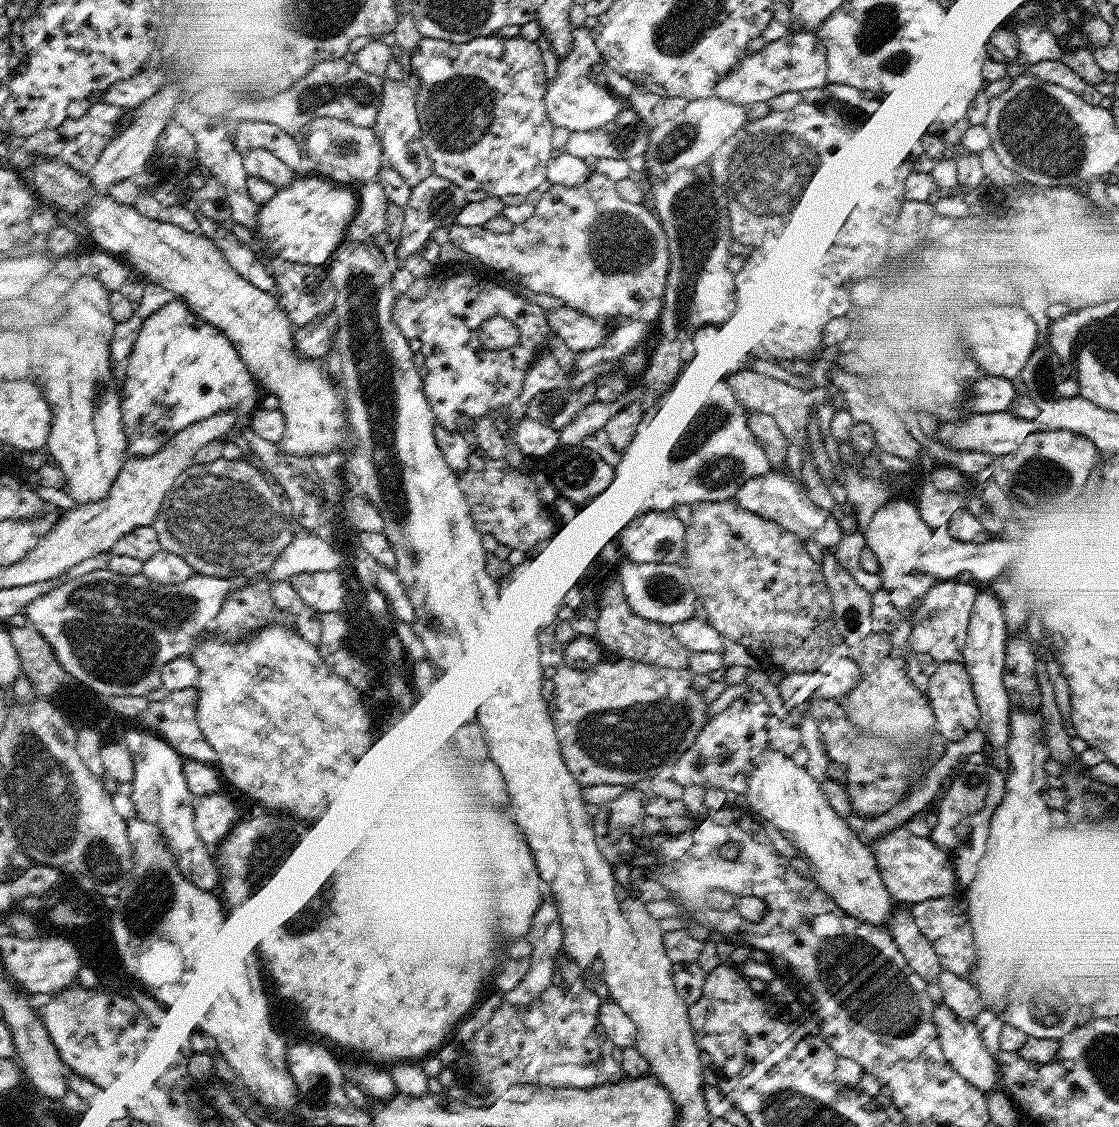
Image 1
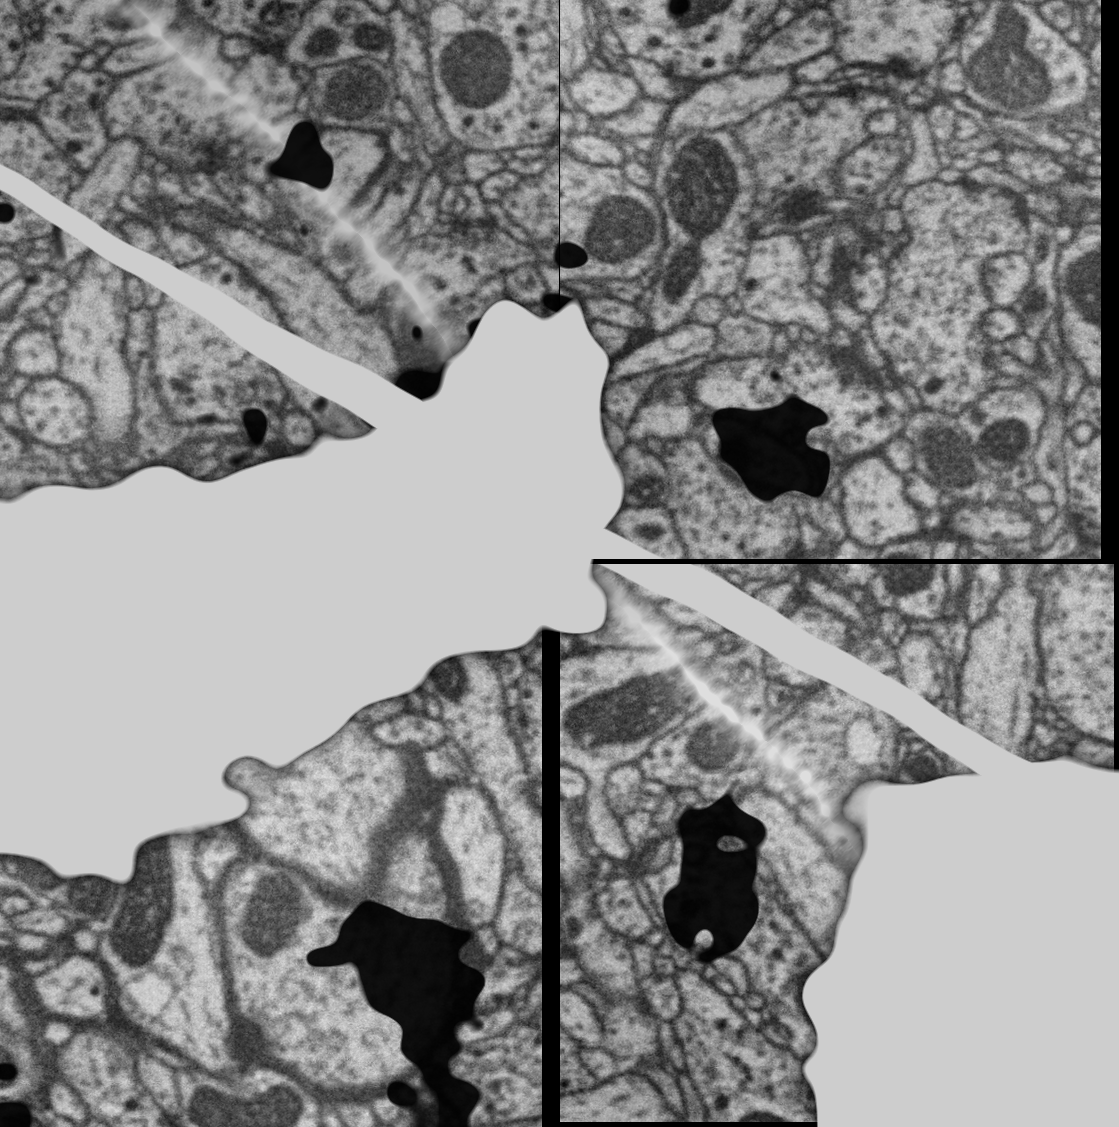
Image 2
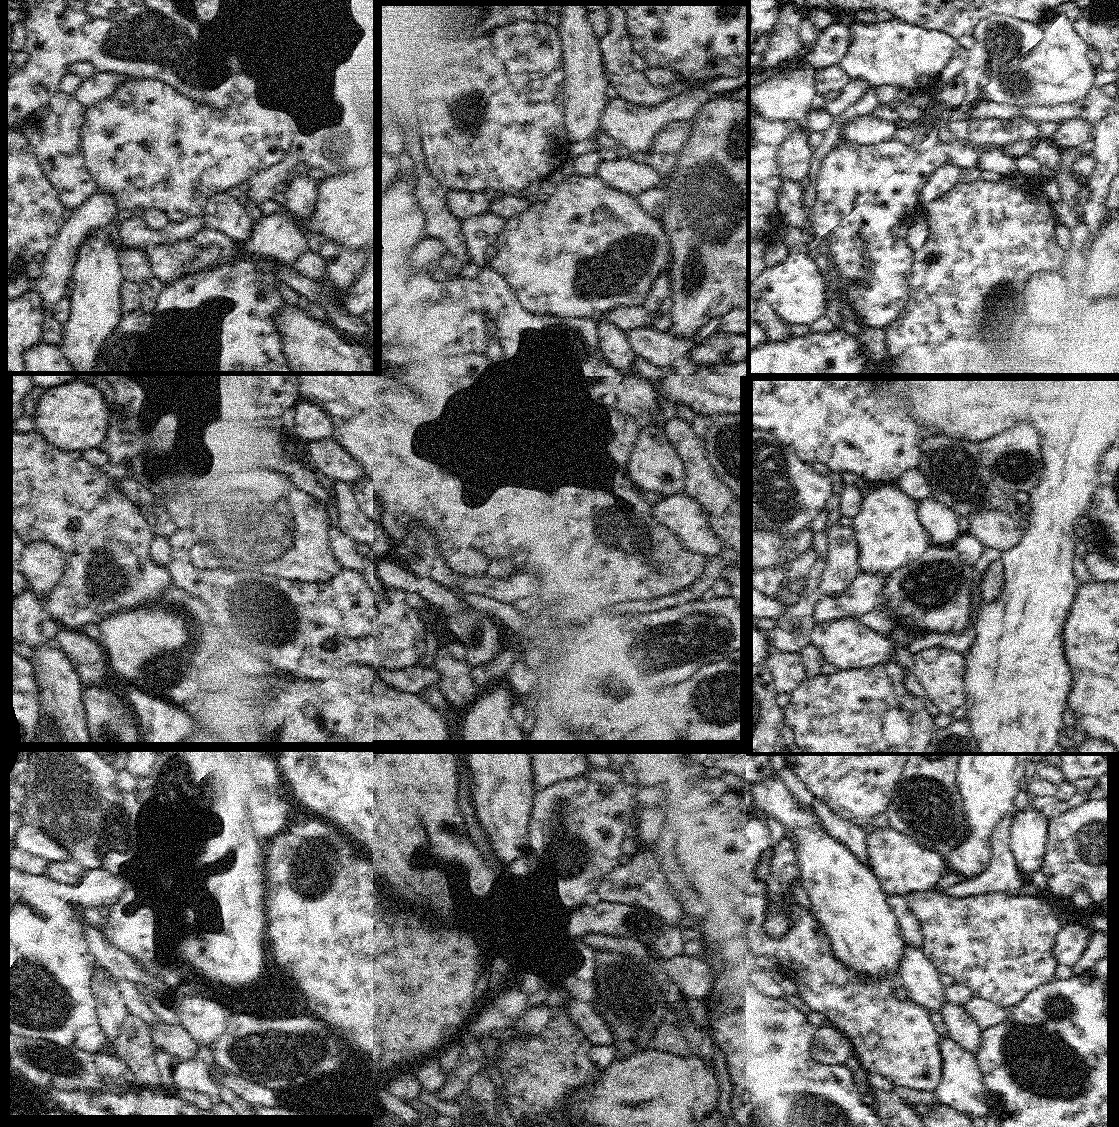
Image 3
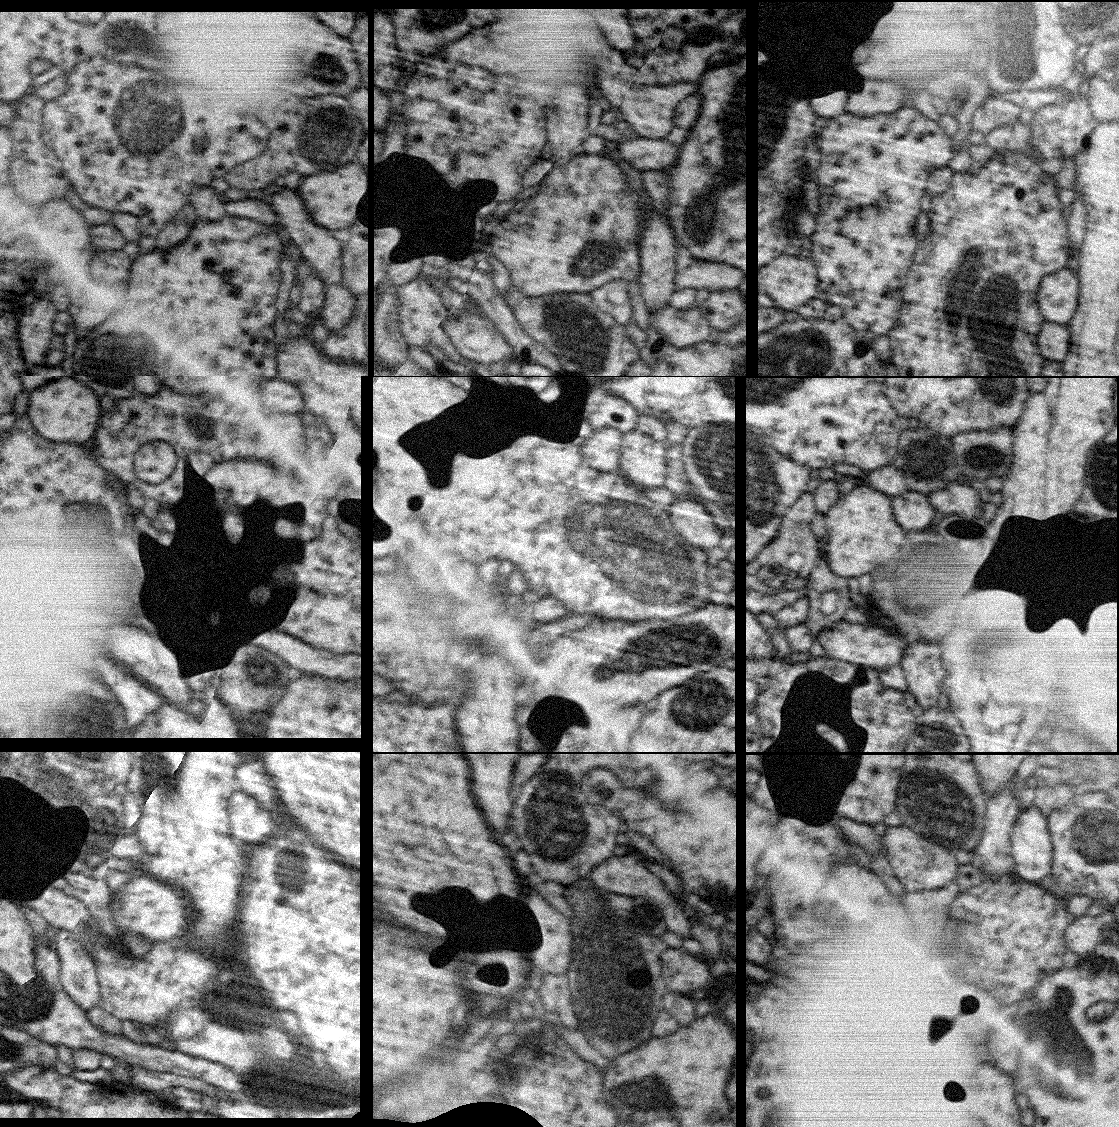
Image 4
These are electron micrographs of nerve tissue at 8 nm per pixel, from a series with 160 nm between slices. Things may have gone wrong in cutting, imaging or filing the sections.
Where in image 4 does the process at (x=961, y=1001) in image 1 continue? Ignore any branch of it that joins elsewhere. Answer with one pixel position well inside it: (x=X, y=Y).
(x=1003, y=1050)

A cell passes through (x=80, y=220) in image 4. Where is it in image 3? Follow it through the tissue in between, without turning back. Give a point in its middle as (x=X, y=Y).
(x=95, y=307)

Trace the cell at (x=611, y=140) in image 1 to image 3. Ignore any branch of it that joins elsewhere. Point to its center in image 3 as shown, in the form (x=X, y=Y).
(x=674, y=138)

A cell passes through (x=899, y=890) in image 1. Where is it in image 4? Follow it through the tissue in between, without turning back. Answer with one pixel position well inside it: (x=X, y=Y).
(x=922, y=867)

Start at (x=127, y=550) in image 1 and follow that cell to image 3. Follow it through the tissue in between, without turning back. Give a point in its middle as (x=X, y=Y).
(x=339, y=630)

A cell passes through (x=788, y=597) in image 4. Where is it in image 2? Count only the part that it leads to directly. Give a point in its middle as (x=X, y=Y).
(x=687, y=613)

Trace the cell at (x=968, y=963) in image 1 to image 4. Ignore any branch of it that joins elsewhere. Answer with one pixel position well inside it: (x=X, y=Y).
(x=1010, y=935)

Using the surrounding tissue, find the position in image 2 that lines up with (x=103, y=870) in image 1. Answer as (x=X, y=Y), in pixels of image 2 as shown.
(x=101, y=908)

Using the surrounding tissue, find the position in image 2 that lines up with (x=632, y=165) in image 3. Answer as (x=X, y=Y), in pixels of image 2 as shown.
(x=617, y=138)

